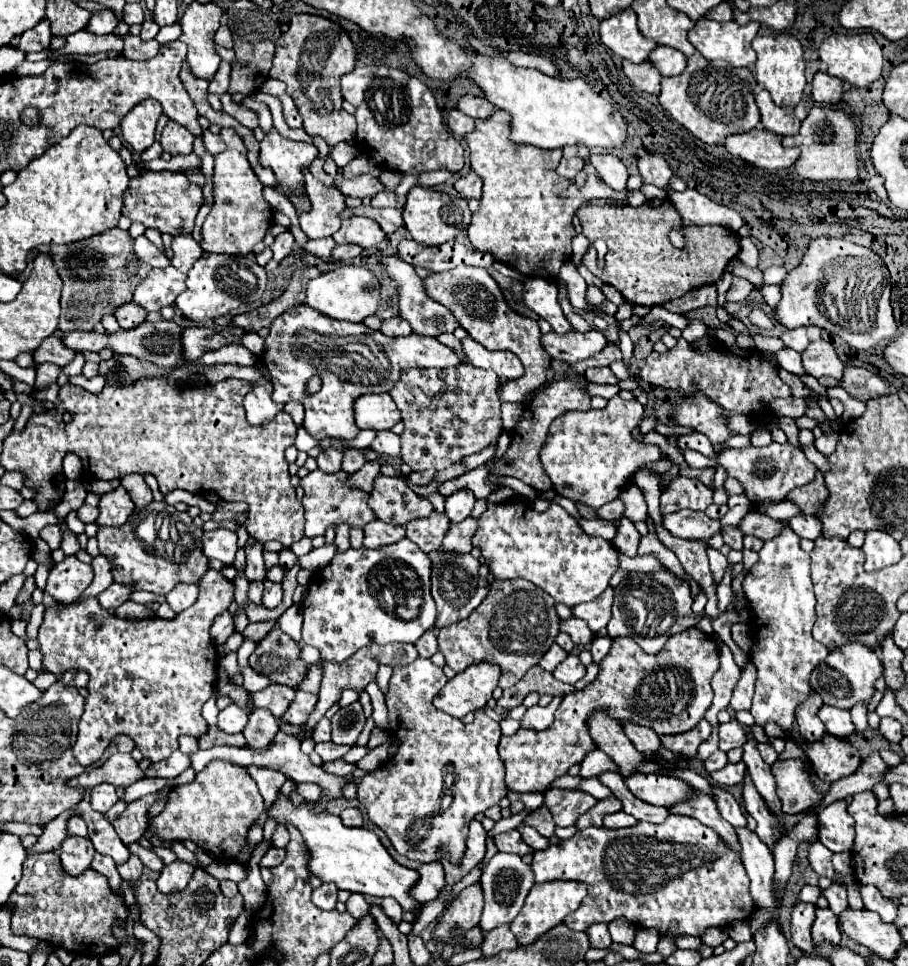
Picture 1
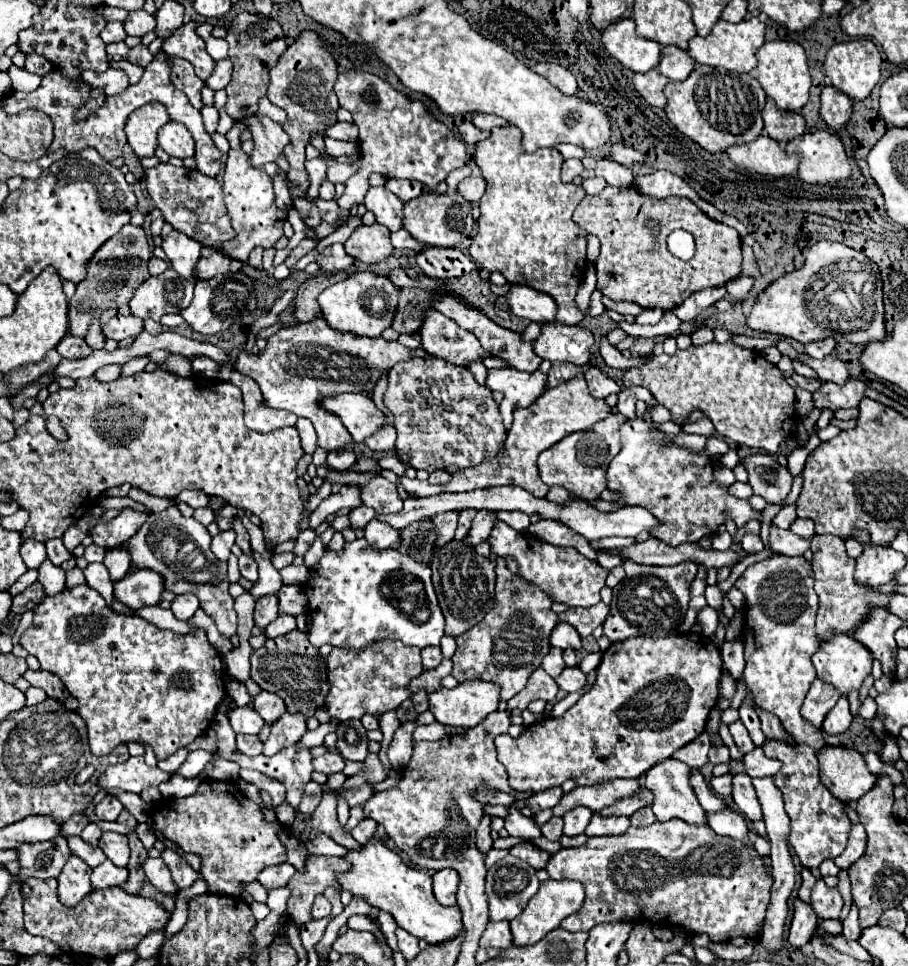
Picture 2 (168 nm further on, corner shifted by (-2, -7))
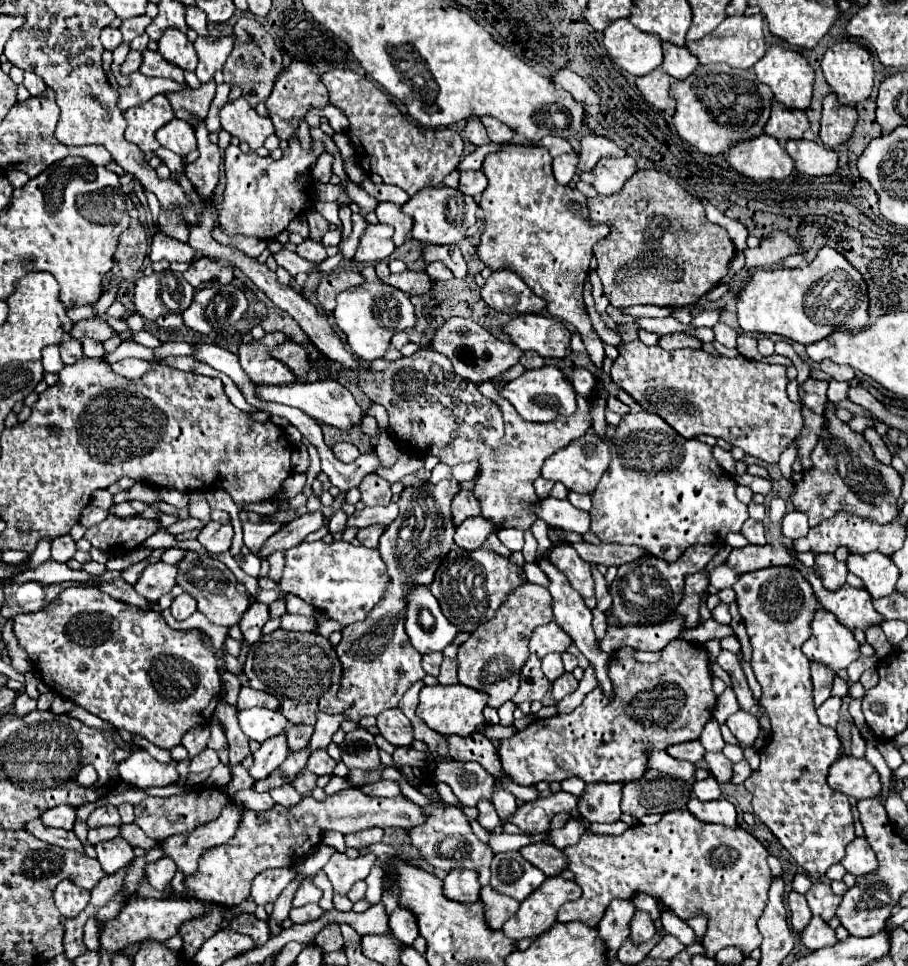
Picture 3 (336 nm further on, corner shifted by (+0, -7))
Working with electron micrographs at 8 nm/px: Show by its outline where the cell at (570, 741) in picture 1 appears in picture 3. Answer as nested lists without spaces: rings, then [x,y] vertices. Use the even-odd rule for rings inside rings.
[[[672,640],[662,648],[662,656],[654,664],[636,660],[634,648],[620,648],[612,654],[608,676],[614,696],[608,700],[604,690],[596,686],[584,702],[570,714],[556,714],[546,720],[534,720],[528,728],[516,732],[508,740],[498,740],[496,750],[502,760],[502,768],[514,778],[516,784],[534,786],[538,782],[562,782],[570,776],[582,778],[586,784],[598,782],[634,782],[640,780],[648,768],[652,750],[666,750],[668,746],[696,740],[704,724],[712,718],[716,706],[716,694],[712,690],[710,656],[702,644],[688,640]]]

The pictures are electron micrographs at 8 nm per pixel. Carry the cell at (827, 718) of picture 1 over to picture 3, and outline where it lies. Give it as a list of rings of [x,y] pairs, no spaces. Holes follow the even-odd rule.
[[[830,696],[820,708],[818,708],[818,718],[820,718],[820,724],[824,726],[836,726],[838,718],[840,718],[840,706],[842,706],[842,698],[836,698],[836,696]]]

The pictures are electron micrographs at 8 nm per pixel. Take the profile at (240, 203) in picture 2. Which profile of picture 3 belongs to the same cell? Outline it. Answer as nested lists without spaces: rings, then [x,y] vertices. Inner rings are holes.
[[[298,138],[290,140],[290,146],[280,160],[260,158],[256,152],[244,154],[238,146],[228,146],[224,152],[226,190],[220,208],[220,230],[228,236],[244,234],[260,240],[274,240],[282,230],[288,228],[290,220],[302,214],[304,202],[310,200],[308,190],[300,190],[296,174],[306,172],[312,162],[324,152],[322,144],[314,142],[314,152],[304,152]]]

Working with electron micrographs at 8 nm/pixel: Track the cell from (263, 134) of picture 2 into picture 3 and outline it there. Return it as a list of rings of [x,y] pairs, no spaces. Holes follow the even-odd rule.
[[[244,98],[224,104],[224,108],[220,110],[220,122],[222,130],[236,134],[236,138],[240,142],[246,142],[252,152],[258,150],[270,134],[274,134],[272,120],[258,116]]]

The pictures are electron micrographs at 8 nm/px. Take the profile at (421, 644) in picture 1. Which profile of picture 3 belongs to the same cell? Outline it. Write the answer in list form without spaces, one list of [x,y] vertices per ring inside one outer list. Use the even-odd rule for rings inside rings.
[[[430,652],[422,658],[422,668],[426,674],[430,676],[438,676],[438,670],[440,670],[440,664],[442,664],[442,652]]]

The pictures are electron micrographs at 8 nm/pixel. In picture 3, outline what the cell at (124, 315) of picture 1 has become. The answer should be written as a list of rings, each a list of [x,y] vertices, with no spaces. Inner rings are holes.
[[[90,318],[90,320],[80,320],[72,332],[70,332],[74,338],[80,338],[80,336],[88,336],[92,340],[98,340],[98,342],[104,342],[108,338],[112,338],[116,332],[110,328],[108,322],[104,322],[102,318]]]

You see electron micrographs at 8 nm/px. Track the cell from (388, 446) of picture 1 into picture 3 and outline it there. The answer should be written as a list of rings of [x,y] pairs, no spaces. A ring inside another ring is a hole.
[[[368,414],[362,418],[362,424],[360,424],[360,428],[362,428],[362,432],[364,432],[366,436],[370,436],[370,438],[378,436],[378,432],[380,432],[380,426],[378,426],[376,418],[372,418],[372,416],[368,416]]]

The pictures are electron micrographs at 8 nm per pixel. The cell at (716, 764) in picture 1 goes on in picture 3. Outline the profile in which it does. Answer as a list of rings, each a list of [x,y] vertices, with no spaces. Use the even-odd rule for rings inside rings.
[[[712,718],[712,720],[704,726],[704,730],[702,730],[702,734],[700,734],[700,742],[702,742],[702,746],[704,746],[708,752],[720,752],[720,750],[724,748],[724,738],[722,738],[722,734],[720,734],[720,726],[718,726],[718,720],[716,720],[716,718]]]

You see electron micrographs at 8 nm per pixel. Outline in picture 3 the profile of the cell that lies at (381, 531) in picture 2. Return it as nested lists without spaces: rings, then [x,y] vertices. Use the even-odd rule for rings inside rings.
[[[372,524],[372,526],[360,528],[358,534],[356,534],[356,538],[358,538],[358,542],[360,542],[362,546],[376,548],[376,546],[378,546],[378,540],[380,540],[380,536],[382,536],[382,532],[384,532],[384,528],[386,528],[384,524]]]

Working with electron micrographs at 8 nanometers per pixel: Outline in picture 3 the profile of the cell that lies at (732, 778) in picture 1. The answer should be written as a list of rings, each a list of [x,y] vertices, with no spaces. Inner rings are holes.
[[[710,776],[706,780],[700,780],[694,784],[694,794],[698,800],[718,800],[722,796],[720,784]]]

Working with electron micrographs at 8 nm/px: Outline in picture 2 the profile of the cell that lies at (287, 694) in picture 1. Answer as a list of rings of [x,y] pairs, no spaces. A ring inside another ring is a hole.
[[[260,690],[256,696],[248,694],[248,700],[242,706],[252,706],[264,720],[268,720],[268,724],[276,722],[286,712],[286,706],[280,696],[266,690]]]

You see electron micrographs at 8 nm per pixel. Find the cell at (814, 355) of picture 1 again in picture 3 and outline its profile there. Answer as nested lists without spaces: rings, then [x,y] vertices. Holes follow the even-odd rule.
[[[822,360],[820,370],[826,372],[830,378],[840,380],[840,382],[850,382],[854,378],[854,370],[850,366],[838,366],[832,360]]]

